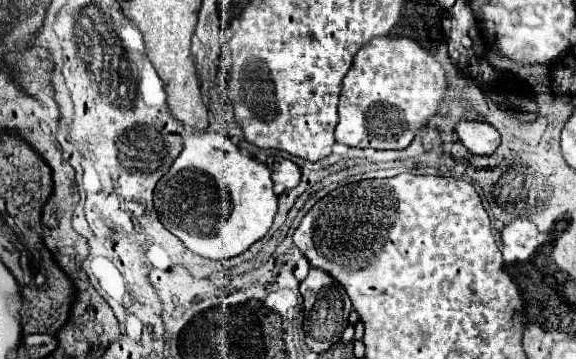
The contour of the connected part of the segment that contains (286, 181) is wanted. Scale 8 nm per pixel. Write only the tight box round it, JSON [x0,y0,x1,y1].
[272,159,300,189]

